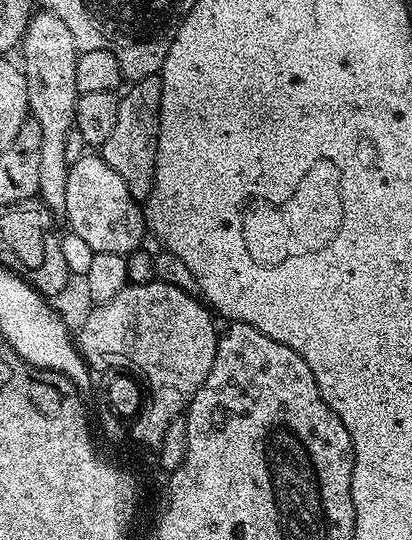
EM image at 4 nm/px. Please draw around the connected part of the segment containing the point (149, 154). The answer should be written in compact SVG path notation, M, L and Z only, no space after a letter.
M154 75L129 83L127 88L128 93L118 99L118 119L114 122L114 131L99 148L98 154L104 159L106 166L115 170L122 177L122 182L126 182L126 190L130 190L133 198L146 202L156 181L162 82L159 75Z

